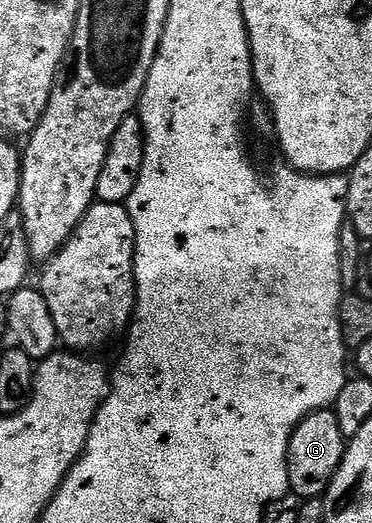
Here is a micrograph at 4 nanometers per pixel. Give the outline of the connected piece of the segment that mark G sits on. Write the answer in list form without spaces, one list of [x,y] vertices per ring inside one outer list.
[[[334,408],[318,409],[305,419],[293,431],[287,444],[287,474],[291,484],[290,492],[296,493],[299,499],[308,497],[323,497],[329,483],[333,483],[333,475],[343,462],[347,450],[348,438],[341,435],[341,426],[337,423]]]

